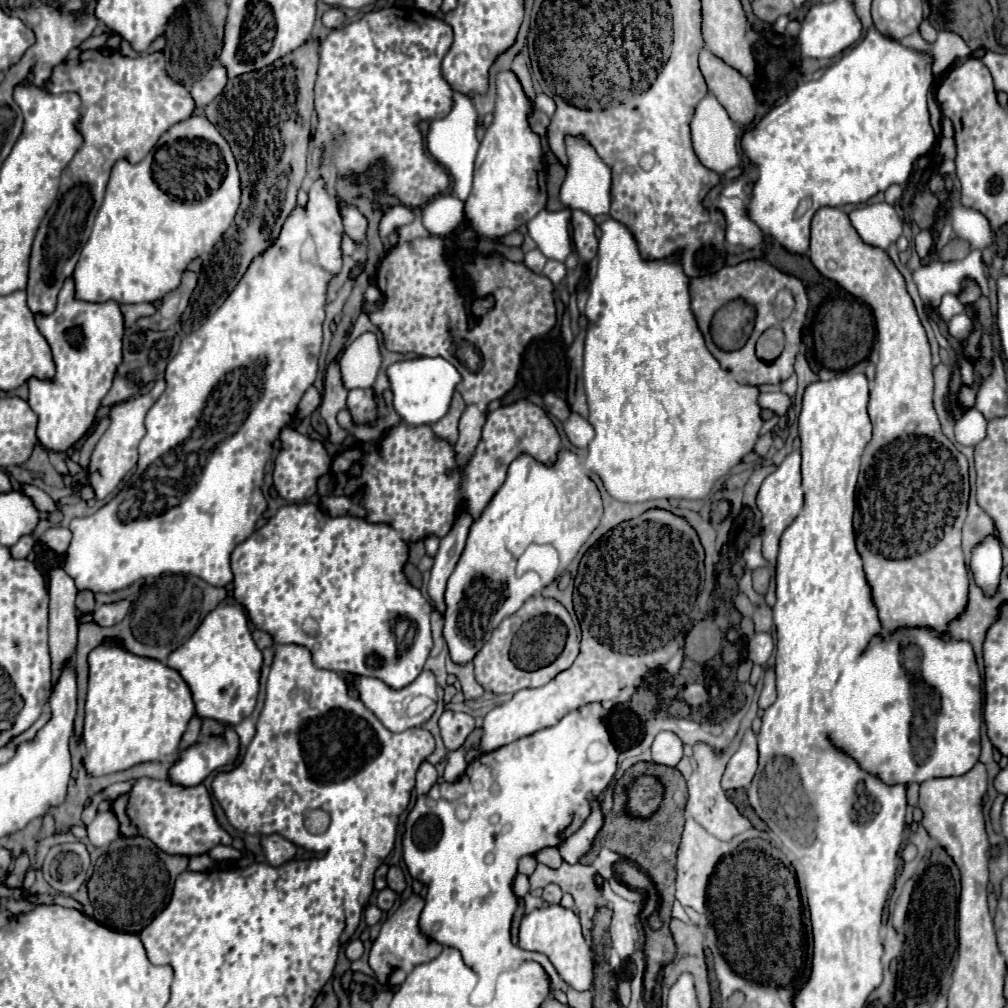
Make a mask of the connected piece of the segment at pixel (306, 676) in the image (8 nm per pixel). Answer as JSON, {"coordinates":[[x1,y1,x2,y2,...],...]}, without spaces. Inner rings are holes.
{"coordinates":[[284,644,284,646,276,646,276,652,274,652,274,662,270,666,270,674,268,674,268,682,266,682,266,700,264,700,264,708,260,712,260,718,258,718,258,726,256,726,256,736,252,738,250,746,246,748,242,760,238,766,230,768,230,770,222,770,214,776,214,782,212,782,212,794,214,798,218,800,218,804,222,806,222,810,226,812,226,818,228,822,241,832,248,832,248,834,270,835,280,834,284,838,288,838,290,842,294,842,296,846,302,846,306,850,312,850,312,852,332,852,334,856,330,856,330,862,336,866,336,872,338,872,338,884,340,884,340,890,342,890,342,900,344,900,345,908,344,912,344,931,340,937,340,943,345,944,349,942,351,936,356,931,356,926,359,925,363,915,365,906,367,905,368,898,374,890,372,886,372,878,374,878,374,872,376,868,384,862,384,858,392,852,394,848,394,842,396,842,396,832,398,832,398,816,402,814,402,810,408,806,408,800,410,800,410,794,412,794,412,788,414,788,414,774,418,770,418,766,432,754,434,750,434,738,432,734,426,730,426,728,408,728,404,732,390,732,364,704,358,696,354,696,346,684,344,678,340,678,336,672,332,670,322,670,318,668,312,658,310,658,310,652,302,646,296,646,296,644],[312,808,324,808,330,812,332,816,332,822,330,822,330,828,324,832,324,834,310,834,306,828,304,828,304,812,306,810,312,810],[348,852,354,852,358,854,356,858,358,860,352,860,352,856]]}

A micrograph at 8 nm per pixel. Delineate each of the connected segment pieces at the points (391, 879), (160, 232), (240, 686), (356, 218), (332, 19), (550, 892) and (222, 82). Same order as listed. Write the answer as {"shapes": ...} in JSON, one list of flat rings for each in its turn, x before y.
{"shapes":[[[390,866,386,878,388,878,388,886,390,886,394,892,402,892,402,890,404,890,406,880,404,880,404,872,402,872,398,866]],[[190,116,178,124,174,124,170,130,166,130,160,140,156,142,156,146,150,150,150,154,138,162,138,164,128,164,126,160,118,160,112,168,108,186,106,186,106,196,104,196,104,204,96,216,92,234,88,244,82,250,82,256,76,264,74,270,74,284,76,284,76,300,86,300,86,302,108,302,114,300,118,304,138,304,138,302,156,302,162,300,168,292,176,290,180,286,182,274,186,270,186,266,198,258,204,252,210,252,214,248,214,244,222,238,222,234,228,230,228,226,232,224,236,210,240,204,240,176,238,176,238,168,236,168,236,160,232,156,232,150,228,146,228,142,220,136,220,132,208,122,206,116]],[[240,606,214,608,190,640,168,656,168,666,180,672,190,686,198,718,214,718,234,726,252,714,258,698,262,652,252,640,248,618]],[[344,208,342,210,342,220,344,220,344,228,346,228,346,234,348,236,366,236,366,218,360,210,356,208]],[[330,8,322,16,322,24,326,28,340,28,344,24,344,12,340,8]],[[548,884,548,886,544,888,542,898,544,898,548,904,558,904,560,898,562,898,562,890,560,890,556,884]],[[216,64,208,70,208,74,202,80,194,82,194,86,190,88,196,108,204,108,206,104,210,104,224,90,224,86,226,86,226,70,220,64]]]}

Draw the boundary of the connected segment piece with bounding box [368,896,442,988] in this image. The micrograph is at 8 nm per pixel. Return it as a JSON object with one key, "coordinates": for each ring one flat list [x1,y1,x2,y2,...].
{"coordinates":[[410,896,406,902,402,902,400,908,392,914,392,918,388,918,382,924,380,934,372,944,368,962,370,962,370,968,376,972,378,982,386,988,400,986,414,966,432,962,442,952,442,946,432,938,426,938,418,928,418,916,422,912,422,906,424,906,424,900,420,896]]}

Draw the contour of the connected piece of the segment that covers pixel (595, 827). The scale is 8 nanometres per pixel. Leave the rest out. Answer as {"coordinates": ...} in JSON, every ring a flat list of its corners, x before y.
{"coordinates":[[594,802,594,804,592,804,592,814,590,814,590,818,582,824,582,828,580,828,578,832,574,832,574,834,560,846,560,854,562,854,562,858,564,858,568,864,580,862,580,858,590,852,592,842,594,842,598,830,602,828,602,822,604,822,604,818,602,818,602,812,600,812,600,804]]}

